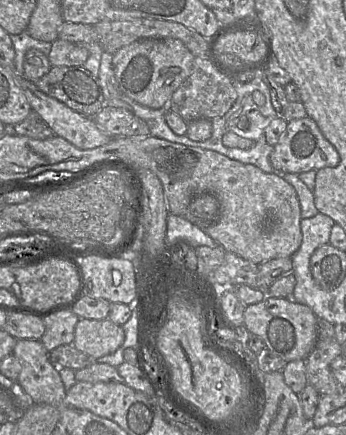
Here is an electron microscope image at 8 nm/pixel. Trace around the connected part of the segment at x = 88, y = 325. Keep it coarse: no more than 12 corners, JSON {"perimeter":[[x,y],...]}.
{"perimeter":[[108,318],[79,319],[73,346],[90,358],[113,354],[125,340]]}

